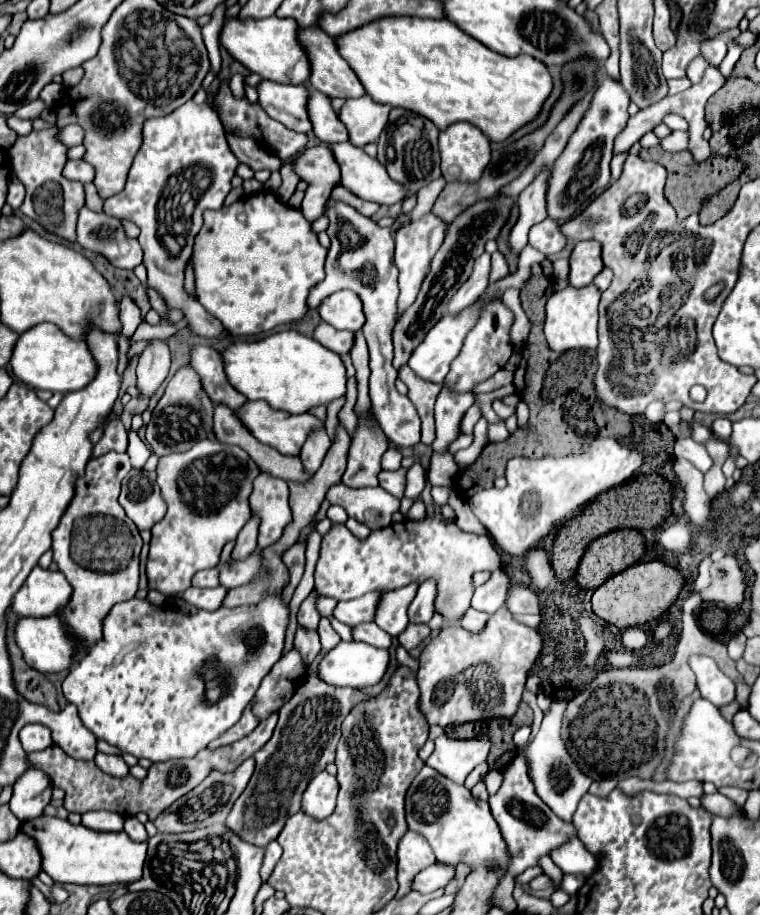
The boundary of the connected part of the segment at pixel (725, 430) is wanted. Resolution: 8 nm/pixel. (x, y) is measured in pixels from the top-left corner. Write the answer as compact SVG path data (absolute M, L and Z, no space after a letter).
M717 418L711 424L711 430L719 440L727 440L727 436L731 434L731 420L729 418Z

